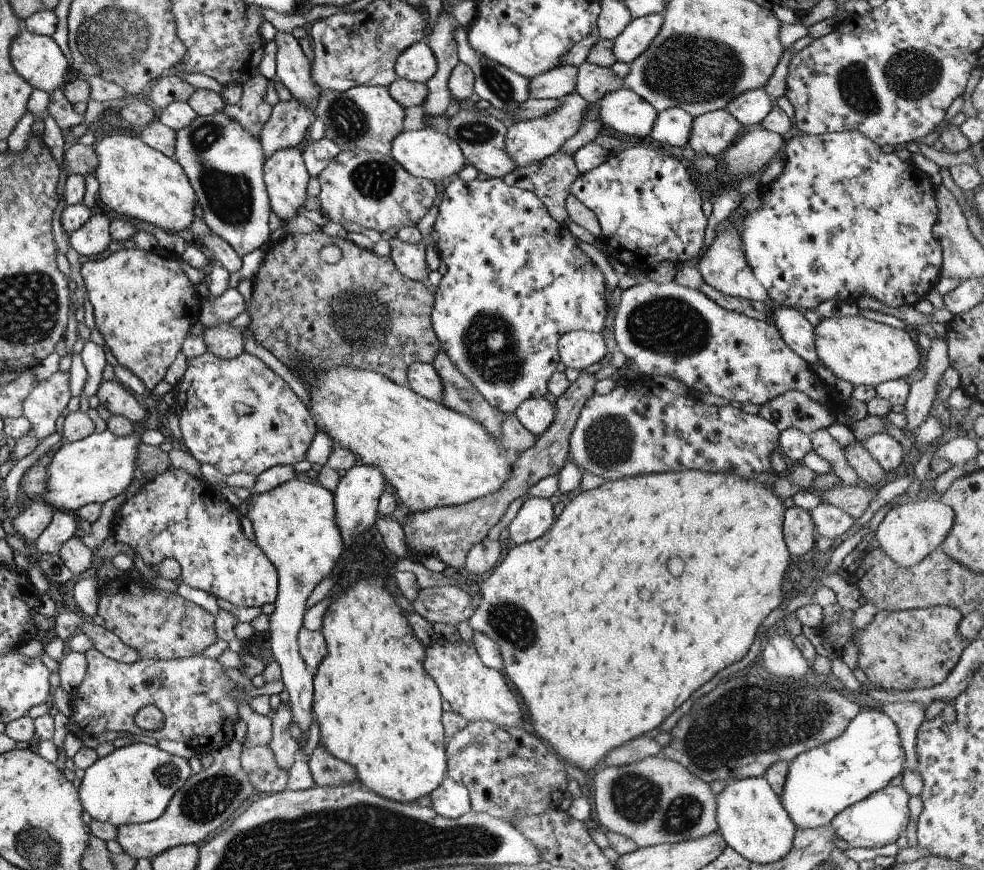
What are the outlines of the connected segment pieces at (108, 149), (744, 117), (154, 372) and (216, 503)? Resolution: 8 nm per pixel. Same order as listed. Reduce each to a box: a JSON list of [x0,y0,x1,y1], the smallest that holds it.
[[92,131,195,233],[725,89,774,126],[80,250,201,391],[111,468,277,607]]

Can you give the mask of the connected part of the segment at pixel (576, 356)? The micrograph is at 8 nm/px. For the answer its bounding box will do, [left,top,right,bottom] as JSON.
[556,329,607,371]

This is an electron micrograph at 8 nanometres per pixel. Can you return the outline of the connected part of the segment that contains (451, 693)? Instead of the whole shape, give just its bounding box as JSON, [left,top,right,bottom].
[423,636,523,728]

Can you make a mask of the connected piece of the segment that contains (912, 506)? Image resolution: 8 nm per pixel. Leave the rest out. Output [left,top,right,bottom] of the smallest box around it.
[874,497,954,568]

